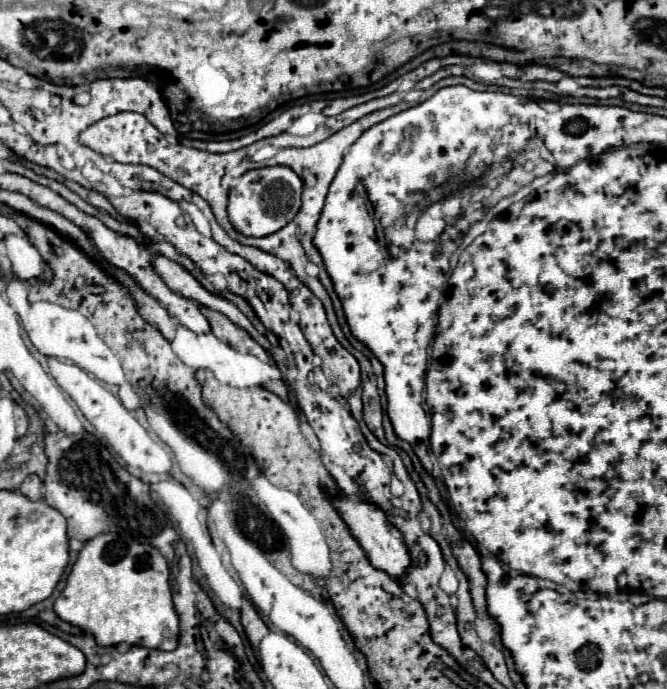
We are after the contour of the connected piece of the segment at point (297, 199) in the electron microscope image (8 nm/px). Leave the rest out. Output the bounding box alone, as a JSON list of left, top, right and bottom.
[228,166,303,236]

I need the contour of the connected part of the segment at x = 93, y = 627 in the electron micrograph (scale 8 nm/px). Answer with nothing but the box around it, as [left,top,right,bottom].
[54,532,180,650]

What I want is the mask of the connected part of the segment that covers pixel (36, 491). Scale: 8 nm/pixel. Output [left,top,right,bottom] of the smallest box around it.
[20,474,42,500]

